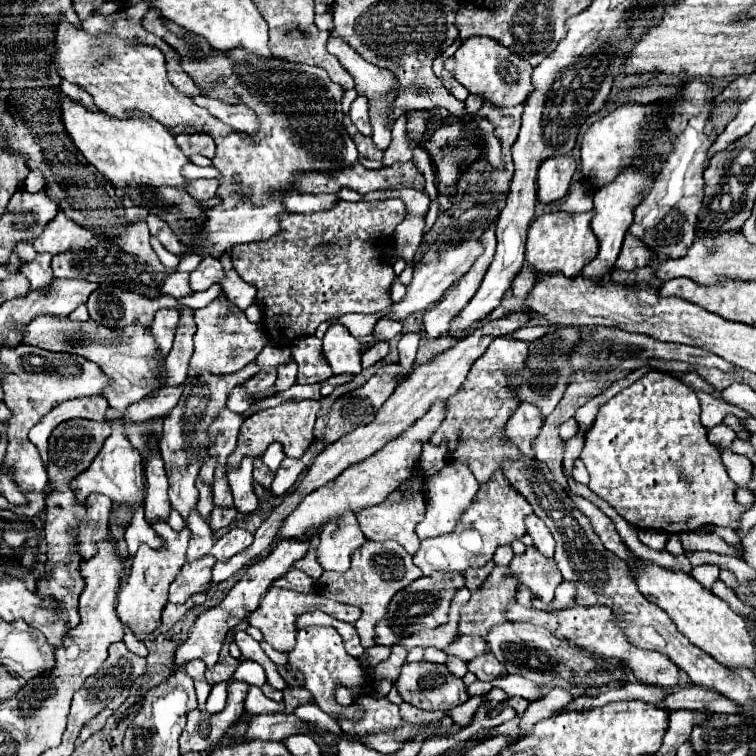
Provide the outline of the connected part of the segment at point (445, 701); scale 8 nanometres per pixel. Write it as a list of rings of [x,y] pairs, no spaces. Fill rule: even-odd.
[[[424,660],[404,664],[400,678],[396,680],[396,686],[404,702],[422,710],[450,710],[468,700],[466,684],[462,682],[462,678],[454,678],[454,674],[444,664],[434,664],[434,662],[424,662]]]

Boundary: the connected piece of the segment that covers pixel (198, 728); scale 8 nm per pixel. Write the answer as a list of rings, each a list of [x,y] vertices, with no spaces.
[[[234,680],[228,688],[228,700],[226,708],[218,714],[208,714],[202,710],[188,712],[188,724],[180,736],[180,752],[210,752],[222,736],[228,732],[228,728],[240,720],[244,712],[244,700],[248,694],[248,684]]]

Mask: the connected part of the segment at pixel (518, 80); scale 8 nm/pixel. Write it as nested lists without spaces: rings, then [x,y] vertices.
[[[486,36],[468,38],[444,66],[462,86],[466,86],[470,94],[482,96],[484,102],[492,104],[494,108],[518,106],[534,90],[532,66],[526,60],[518,58],[508,48],[504,48],[502,44],[498,44],[496,40],[486,38]]]

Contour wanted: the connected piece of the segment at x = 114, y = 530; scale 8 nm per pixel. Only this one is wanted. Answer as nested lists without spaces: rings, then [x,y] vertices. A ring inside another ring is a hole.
[[[122,506],[122,508],[114,508],[112,518],[110,518],[110,534],[114,538],[118,538],[118,554],[124,558],[128,558],[128,550],[124,544],[124,530],[128,528],[132,514],[134,514],[134,510],[130,506]]]

